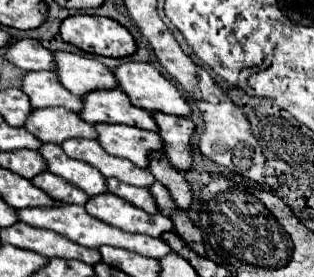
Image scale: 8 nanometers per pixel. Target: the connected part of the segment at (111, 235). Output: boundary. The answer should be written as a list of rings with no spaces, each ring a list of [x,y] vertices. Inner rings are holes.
[[[59,206],[59,208],[25,208],[25,210],[17,210],[19,214],[19,220],[29,224],[29,226],[35,226],[35,228],[47,228],[47,230],[53,230],[73,242],[77,242],[79,246],[85,246],[85,248],[101,248],[101,246],[117,246],[117,248],[123,248],[123,250],[131,250],[131,252],[137,252],[141,256],[149,256],[149,258],[163,258],[167,254],[171,254],[173,250],[161,240],[161,238],[153,238],[153,236],[147,236],[147,234],[131,234],[131,232],[125,232],[121,228],[115,228],[115,226],[109,226],[93,216],[87,214],[87,210],[83,206]]]

